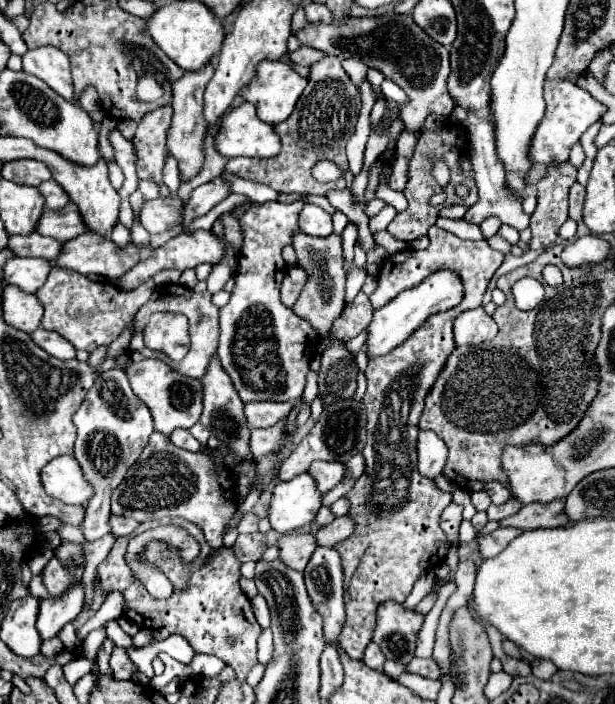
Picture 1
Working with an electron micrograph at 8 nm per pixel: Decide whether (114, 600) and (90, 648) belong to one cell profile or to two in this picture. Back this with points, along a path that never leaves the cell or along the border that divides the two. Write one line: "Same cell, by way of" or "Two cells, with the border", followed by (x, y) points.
Two cells, with the border (83, 641), (93, 630), (97, 630), (97, 628), (104, 627)

